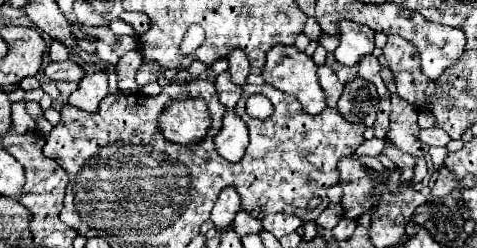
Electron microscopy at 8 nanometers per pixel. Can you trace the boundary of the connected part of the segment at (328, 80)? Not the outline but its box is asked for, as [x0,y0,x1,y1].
[317,65,343,107]

